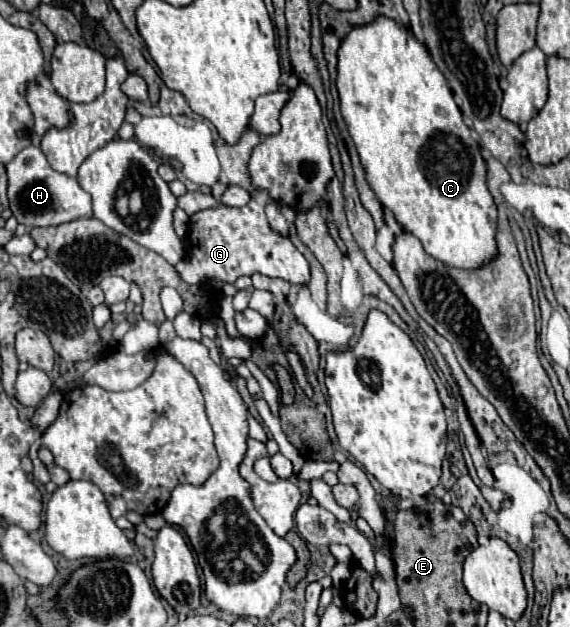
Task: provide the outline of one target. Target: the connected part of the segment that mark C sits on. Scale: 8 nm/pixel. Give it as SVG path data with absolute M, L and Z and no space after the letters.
M385 16L355 28L339 48L337 90L341 116L361 156L365 178L379 202L393 212L403 230L415 234L423 250L449 268L475 270L491 262L497 250L497 206L487 190L487 164L453 100L447 80L417 38Z

